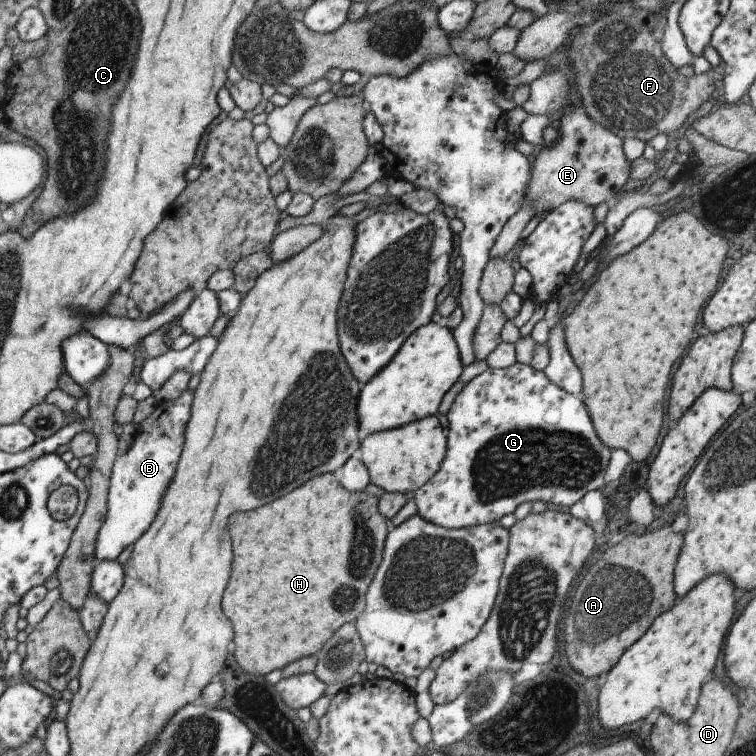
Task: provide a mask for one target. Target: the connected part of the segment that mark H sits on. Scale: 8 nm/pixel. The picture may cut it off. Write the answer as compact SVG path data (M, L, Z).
M321 474L315 476L311 480L307 480L305 484L301 484L299 488L295 488L293 492L257 508L251 512L243 512L243 514L231 514L231 518L227 520L227 532L231 536L231 548L233 548L233 564L231 564L231 578L227 582L227 588L223 592L223 600L221 600L221 608L223 614L227 616L227 620L233 624L233 644L235 644L235 660L239 664L239 668L247 674L263 674L266 675L273 670L283 669L285 664L303 658L303 656L311 656L318 653L323 642L331 638L333 632L347 622L354 622L357 616L363 610L363 600L367 586L375 575L375 570L381 562L382 551L384 548L385 536L387 535L387 519L385 519L379 510L377 510L377 499L371 494L367 494L364 490L350 492L345 490L333 474Z

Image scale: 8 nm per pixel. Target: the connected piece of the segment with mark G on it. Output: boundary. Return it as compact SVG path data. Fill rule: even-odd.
M514 363L508 368L503 369L487 368L485 372L481 372L481 374L475 376L475 378L469 380L464 385L446 414L447 424L449 426L447 426L447 452L445 452L445 458L439 464L437 472L423 486L419 486L410 495L413 504L415 504L416 514L419 514L419 518L423 518L423 520L427 520L427 522L431 522L435 526L458 530L459 528L468 528L477 524L499 521L503 516L513 513L517 506L523 502L533 503L535 501L543 501L548 507L567 509L575 504L575 502L581 500L587 492L599 490L599 488L606 484L608 480L605 470L607 470L607 464L610 460L610 450L607 450L597 440L597 436L593 434L591 420L589 420L589 416L587 416L587 412L583 408L583 402L577 400L575 396L571 396L571 394L567 394L567 392L556 388L549 382L542 371L533 370L529 365Z

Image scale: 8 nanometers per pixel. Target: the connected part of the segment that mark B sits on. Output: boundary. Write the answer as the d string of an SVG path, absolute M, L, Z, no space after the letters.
M186 389L169 402L160 402L141 422L135 426L133 440L121 456L117 456L111 466L105 502L105 518L95 536L93 558L99 561L116 560L119 554L143 534L165 494L167 484L173 478L175 464L183 444L183 430L189 418L189 404L193 392Z

